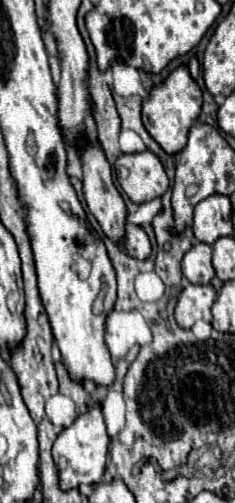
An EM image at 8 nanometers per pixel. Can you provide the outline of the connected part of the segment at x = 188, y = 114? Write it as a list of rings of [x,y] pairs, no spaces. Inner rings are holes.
[[[185,66],[173,70],[165,82],[155,86],[149,94],[149,98],[143,102],[143,124],[147,132],[153,136],[153,140],[167,152],[167,154],[179,154],[183,150],[183,144],[187,144],[187,132],[193,126],[201,112],[201,90],[189,76],[189,70]]]

